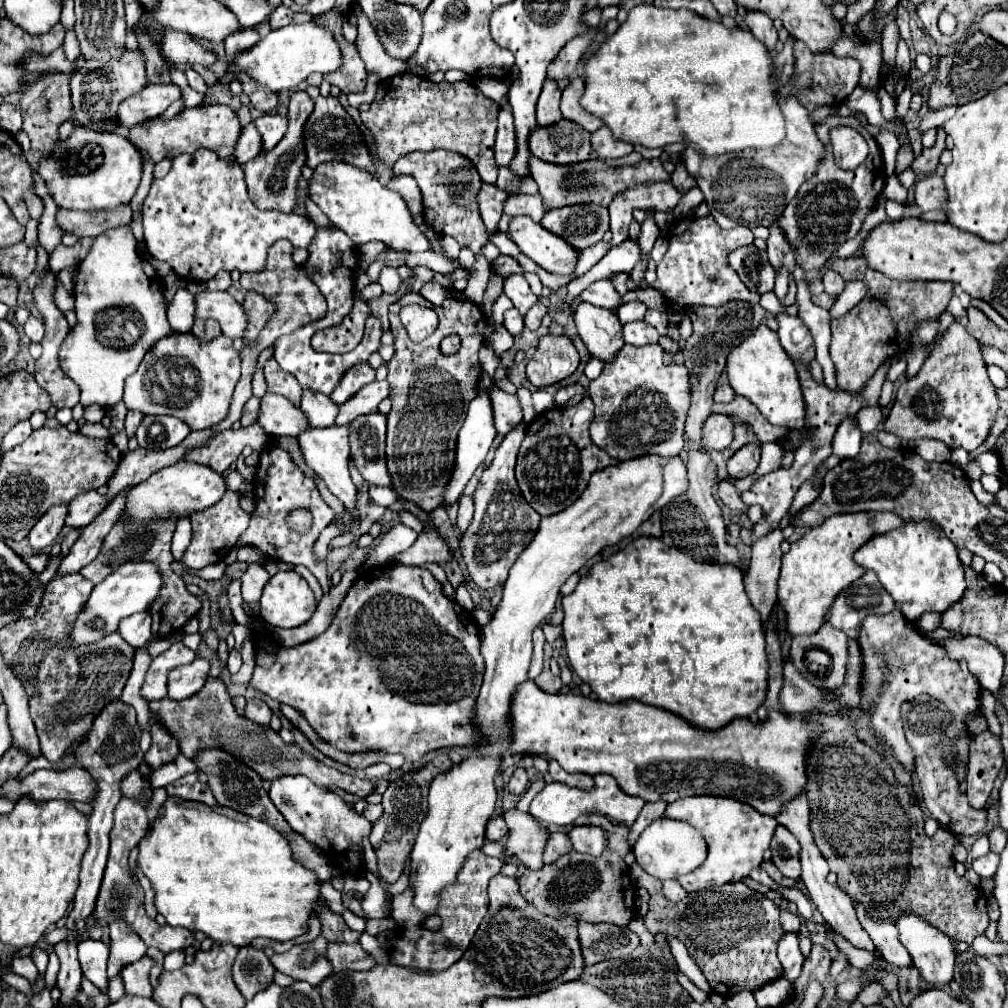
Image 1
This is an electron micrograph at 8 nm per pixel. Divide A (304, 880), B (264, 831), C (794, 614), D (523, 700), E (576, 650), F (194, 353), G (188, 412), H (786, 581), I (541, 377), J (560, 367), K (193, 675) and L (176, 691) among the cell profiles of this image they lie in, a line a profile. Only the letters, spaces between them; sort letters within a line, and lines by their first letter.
A B
C H
D
E
F G
I J
K L

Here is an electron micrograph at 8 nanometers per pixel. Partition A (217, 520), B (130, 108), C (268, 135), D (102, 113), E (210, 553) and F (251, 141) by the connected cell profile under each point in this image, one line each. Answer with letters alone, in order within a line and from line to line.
A E
B
C
D
F

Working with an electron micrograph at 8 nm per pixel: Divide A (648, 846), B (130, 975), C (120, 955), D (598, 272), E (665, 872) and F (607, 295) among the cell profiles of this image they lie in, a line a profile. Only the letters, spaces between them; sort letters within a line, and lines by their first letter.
A E
B
C
D
F

